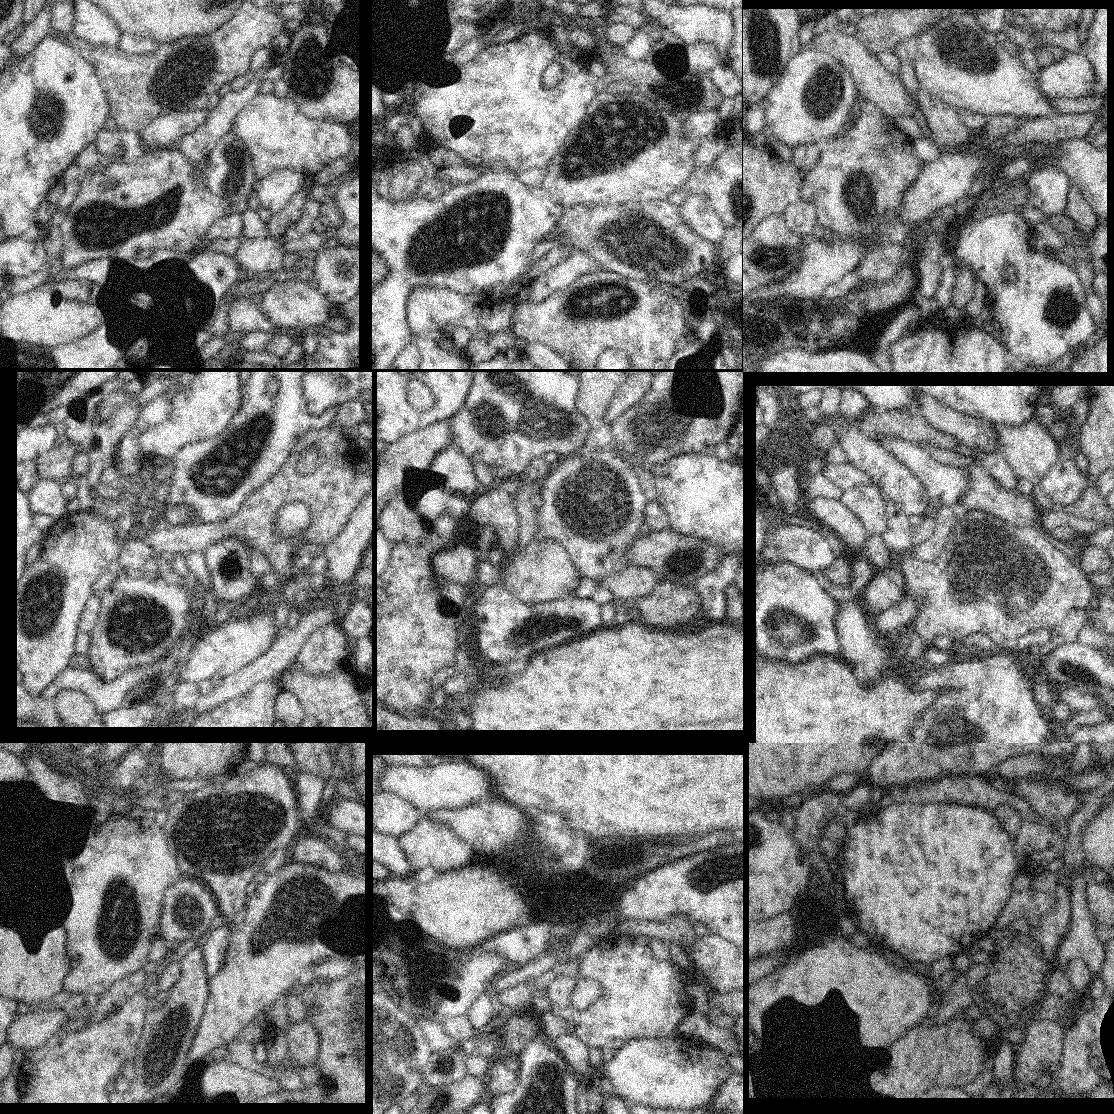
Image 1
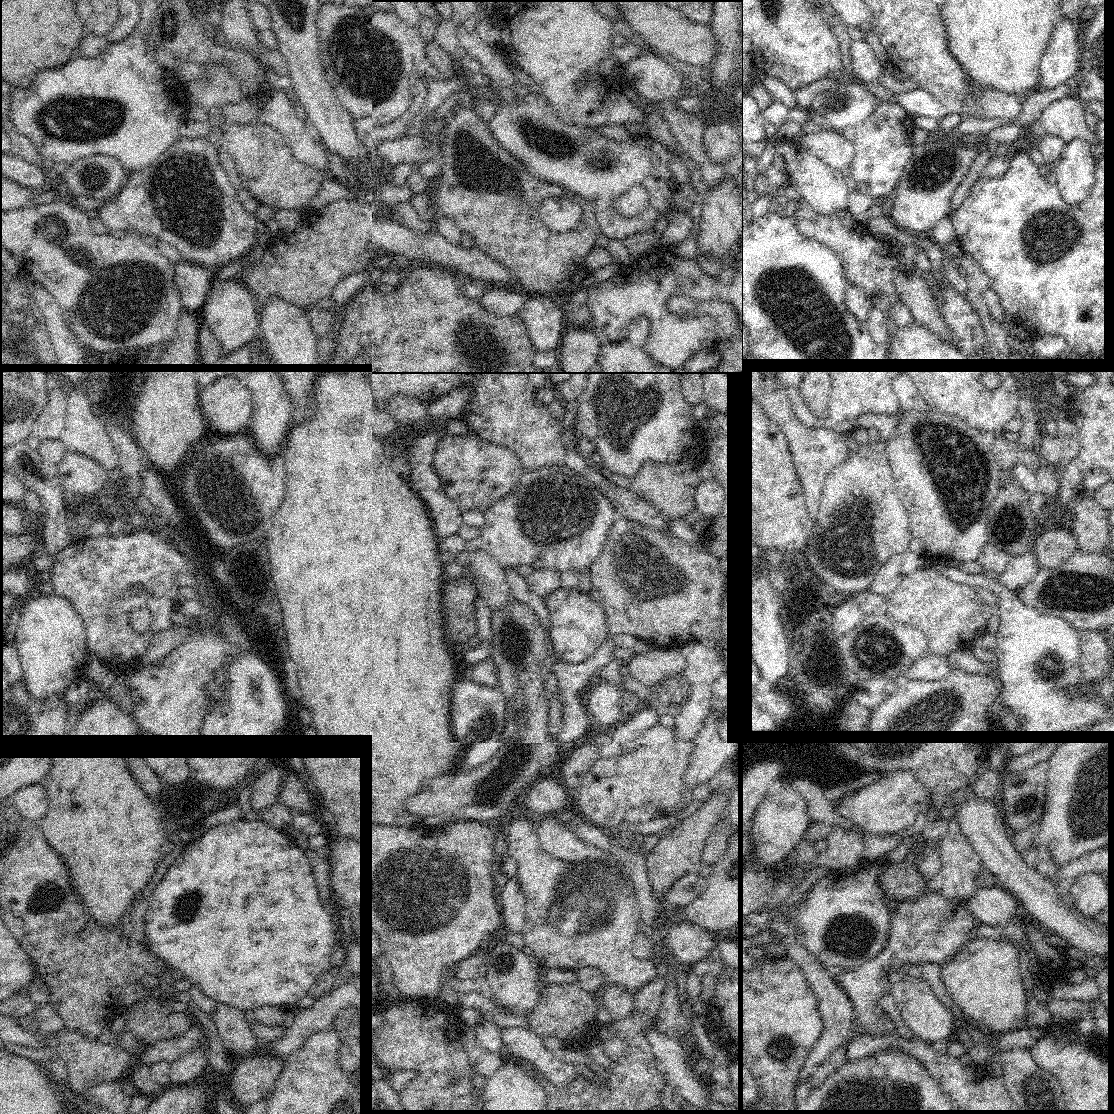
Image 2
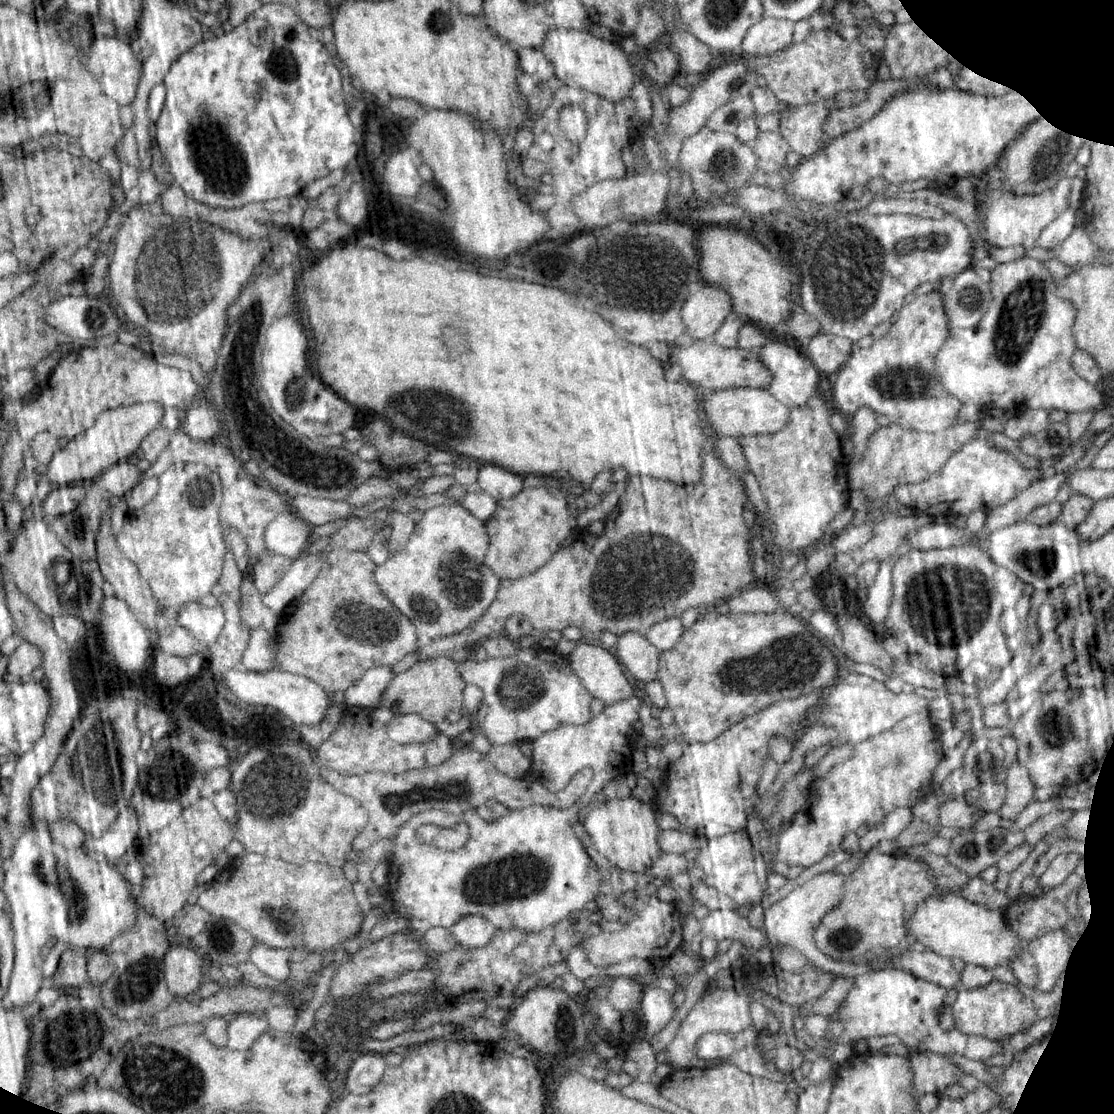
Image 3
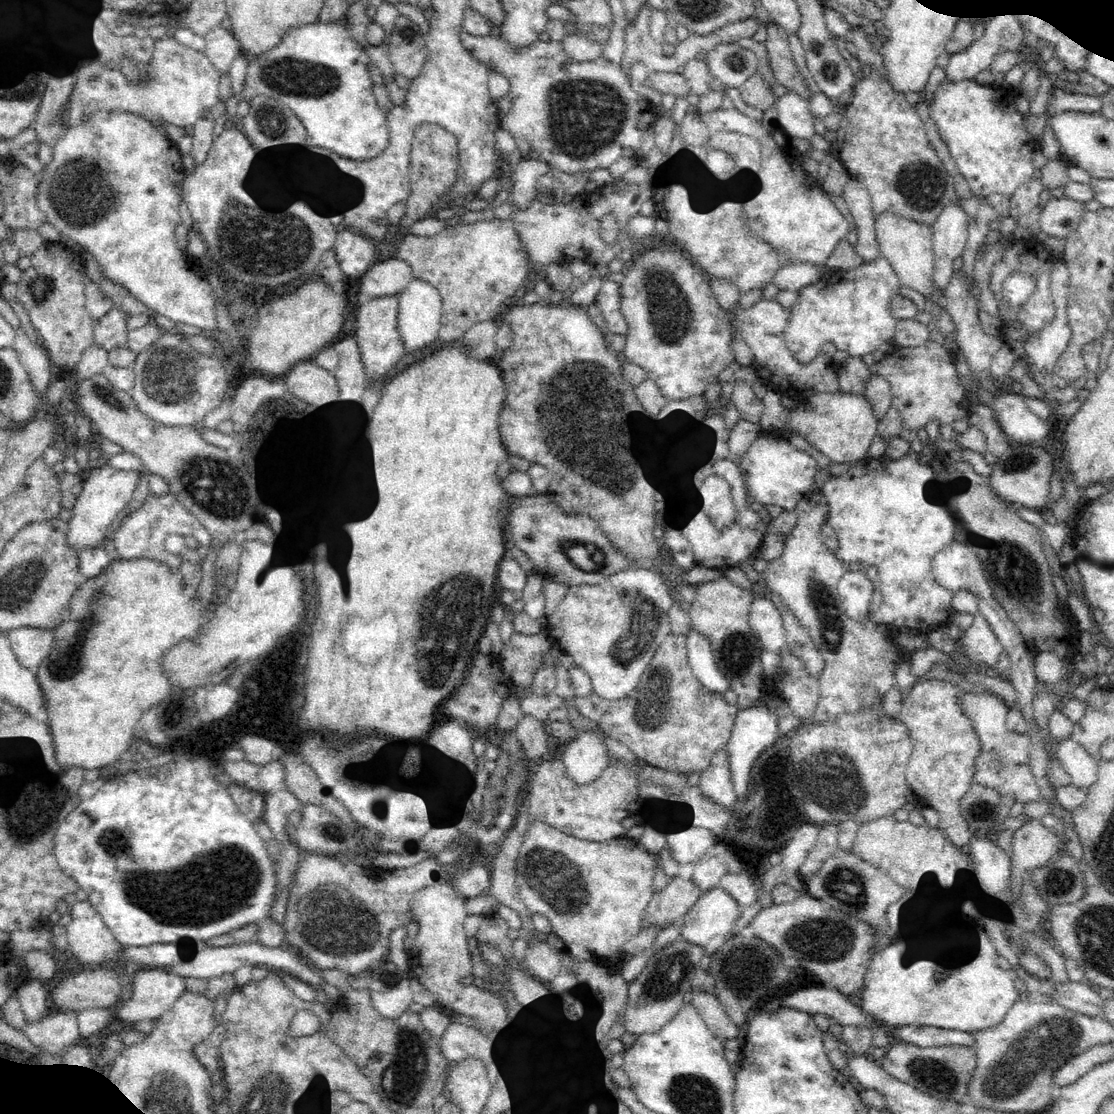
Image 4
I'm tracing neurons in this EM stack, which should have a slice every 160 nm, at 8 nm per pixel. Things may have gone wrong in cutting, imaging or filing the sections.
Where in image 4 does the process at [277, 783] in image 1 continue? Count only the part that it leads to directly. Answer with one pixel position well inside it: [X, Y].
[451, 93]

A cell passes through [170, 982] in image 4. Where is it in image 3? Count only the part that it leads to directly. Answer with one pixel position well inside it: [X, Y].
[111, 63]

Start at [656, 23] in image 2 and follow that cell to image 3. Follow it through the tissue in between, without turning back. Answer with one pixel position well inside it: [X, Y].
[791, 921]

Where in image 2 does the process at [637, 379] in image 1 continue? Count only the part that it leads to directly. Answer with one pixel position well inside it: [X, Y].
[428, 340]

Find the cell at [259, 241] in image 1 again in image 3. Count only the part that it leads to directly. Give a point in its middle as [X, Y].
[717, 925]

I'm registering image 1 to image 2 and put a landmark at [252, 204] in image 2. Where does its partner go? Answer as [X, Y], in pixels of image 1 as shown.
[241, 766]

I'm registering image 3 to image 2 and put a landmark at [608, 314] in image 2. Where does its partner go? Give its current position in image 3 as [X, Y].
[616, 704]

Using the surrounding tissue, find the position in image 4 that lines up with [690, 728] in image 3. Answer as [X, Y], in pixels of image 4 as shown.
[732, 354]

